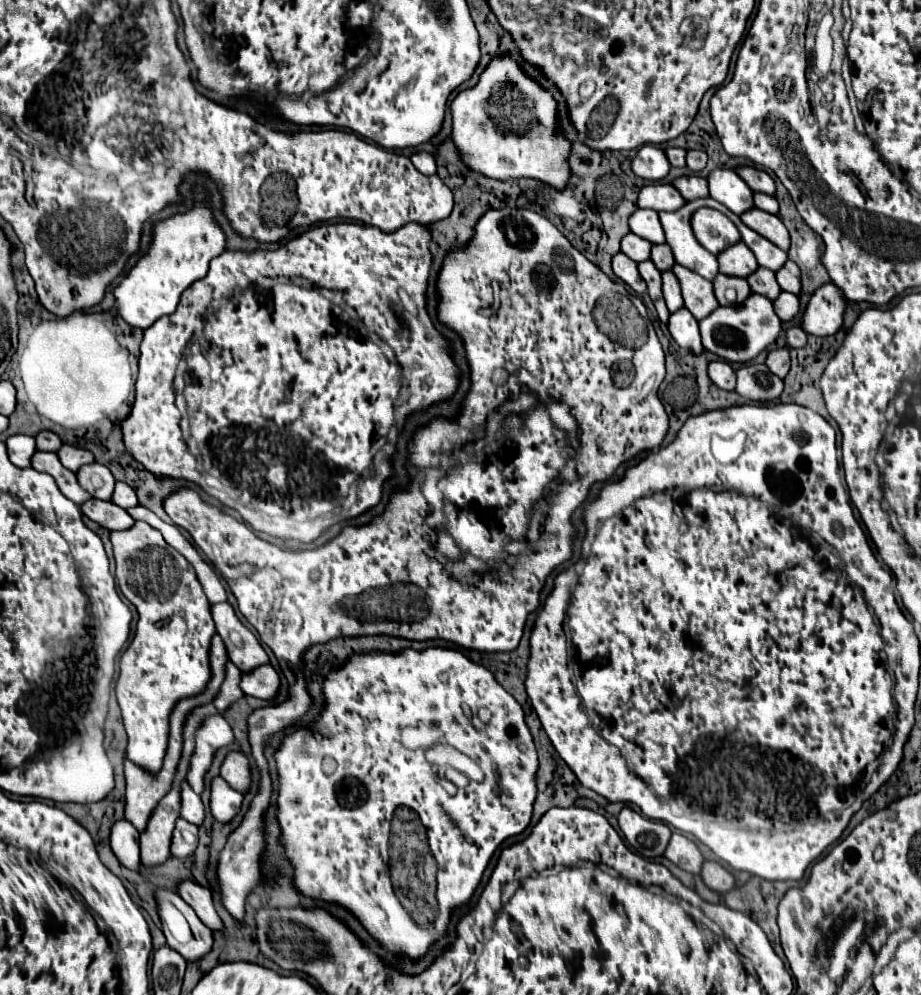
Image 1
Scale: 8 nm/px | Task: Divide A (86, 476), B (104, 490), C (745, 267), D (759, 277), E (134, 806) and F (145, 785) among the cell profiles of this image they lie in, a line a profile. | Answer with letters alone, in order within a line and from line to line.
A B
C
D
E F

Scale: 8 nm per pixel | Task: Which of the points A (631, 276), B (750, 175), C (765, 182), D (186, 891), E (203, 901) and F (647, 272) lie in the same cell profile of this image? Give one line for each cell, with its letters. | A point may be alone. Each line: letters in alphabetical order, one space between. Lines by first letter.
A
B C
D E
F

